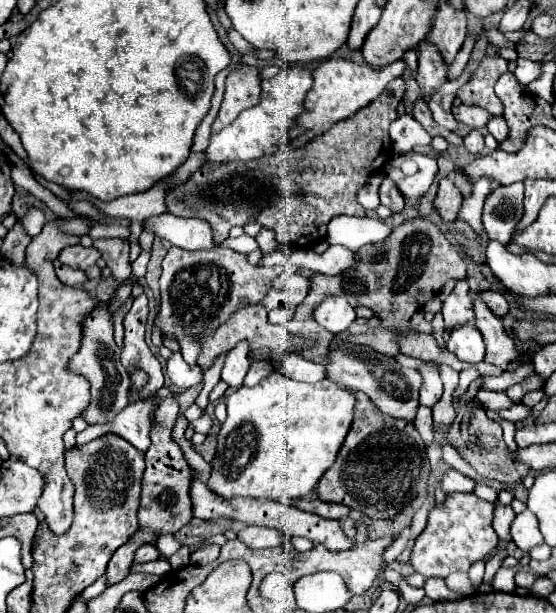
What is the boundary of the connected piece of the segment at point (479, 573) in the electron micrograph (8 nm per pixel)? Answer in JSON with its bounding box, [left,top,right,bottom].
[468,560,484,592]

